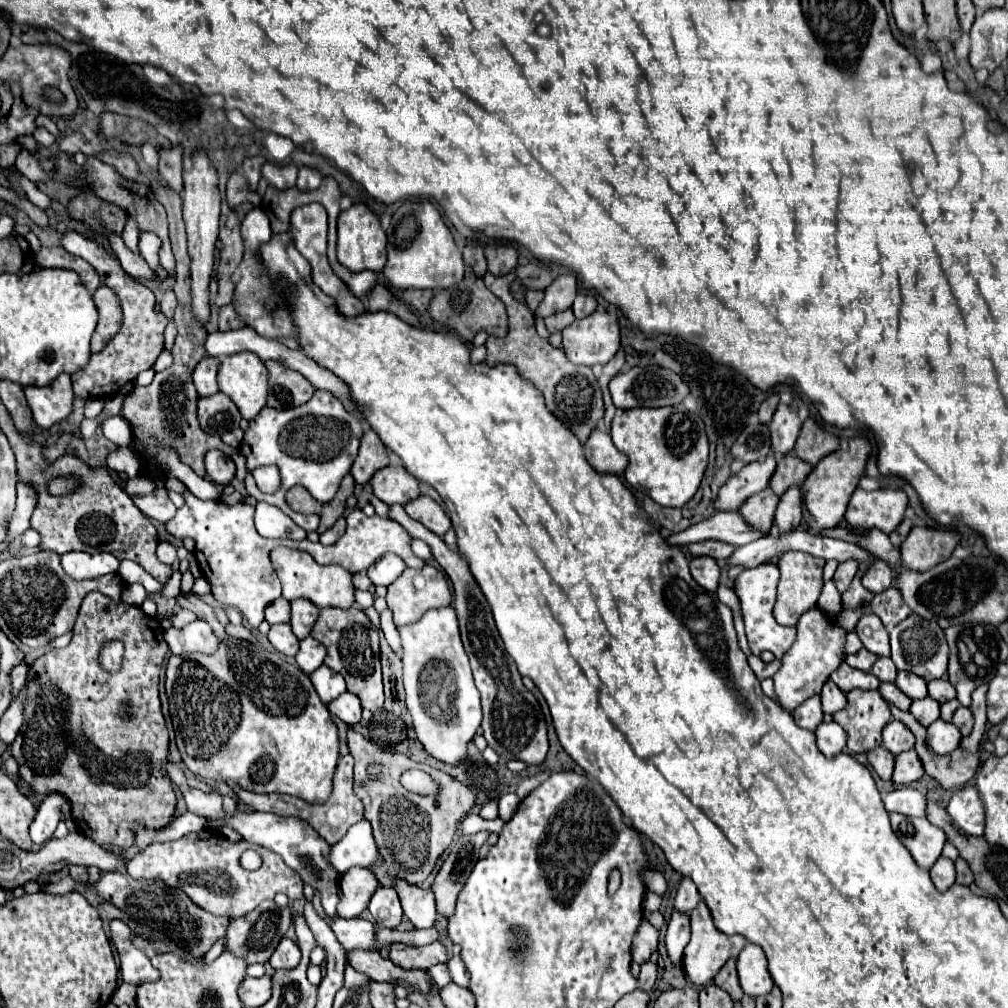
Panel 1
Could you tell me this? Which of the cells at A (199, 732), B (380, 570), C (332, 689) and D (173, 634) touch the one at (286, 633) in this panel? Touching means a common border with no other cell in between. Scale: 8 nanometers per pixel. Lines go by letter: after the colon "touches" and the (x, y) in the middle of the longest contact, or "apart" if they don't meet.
A: touches (281, 653)
B: apart
C: apart
D: apart

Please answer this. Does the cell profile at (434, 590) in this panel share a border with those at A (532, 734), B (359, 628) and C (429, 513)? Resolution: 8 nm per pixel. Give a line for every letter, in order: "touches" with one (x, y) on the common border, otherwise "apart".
A: touches (449, 584)
B: apart
C: apart

